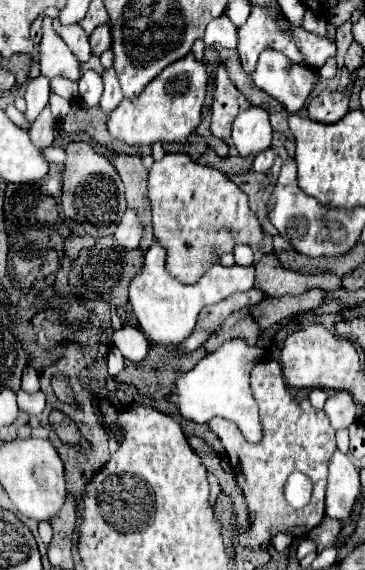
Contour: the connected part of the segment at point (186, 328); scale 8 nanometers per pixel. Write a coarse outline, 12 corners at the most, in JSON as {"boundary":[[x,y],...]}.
{"boundary":[[152,244],[130,282],[150,342],[178,346],[202,306],[254,288],[252,266],[214,268],[194,286]]}

